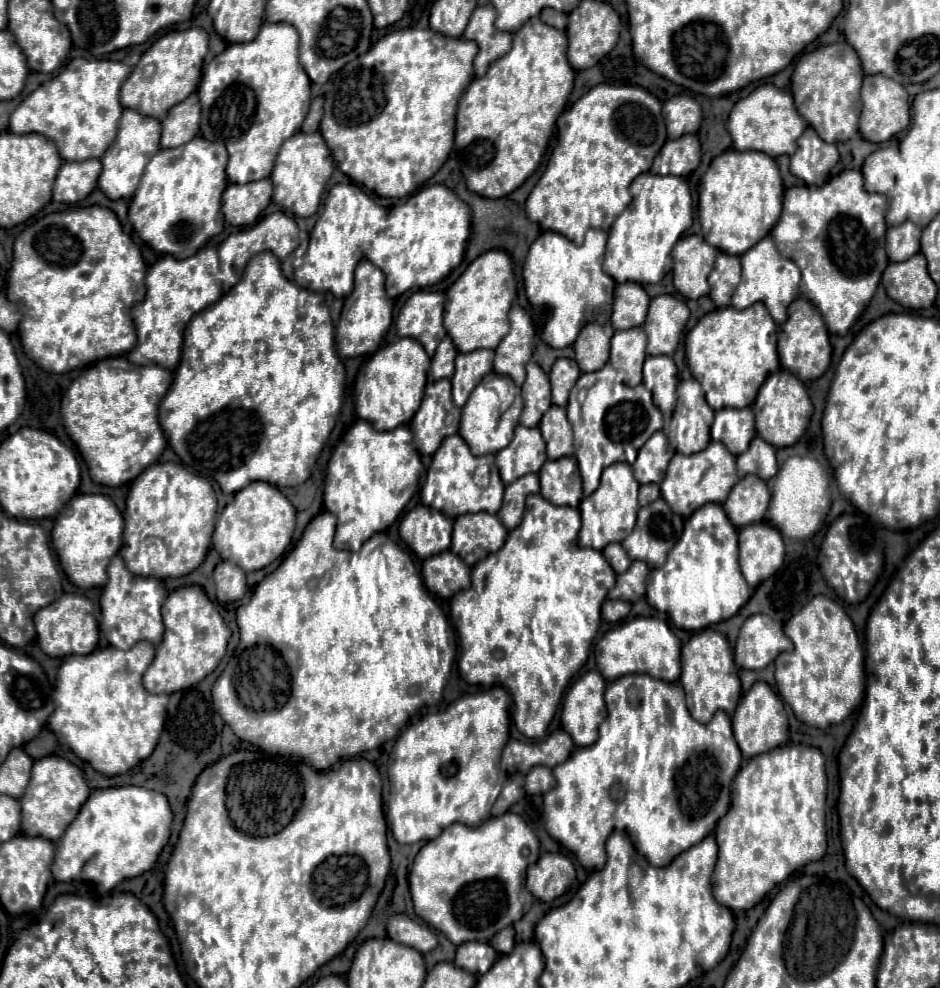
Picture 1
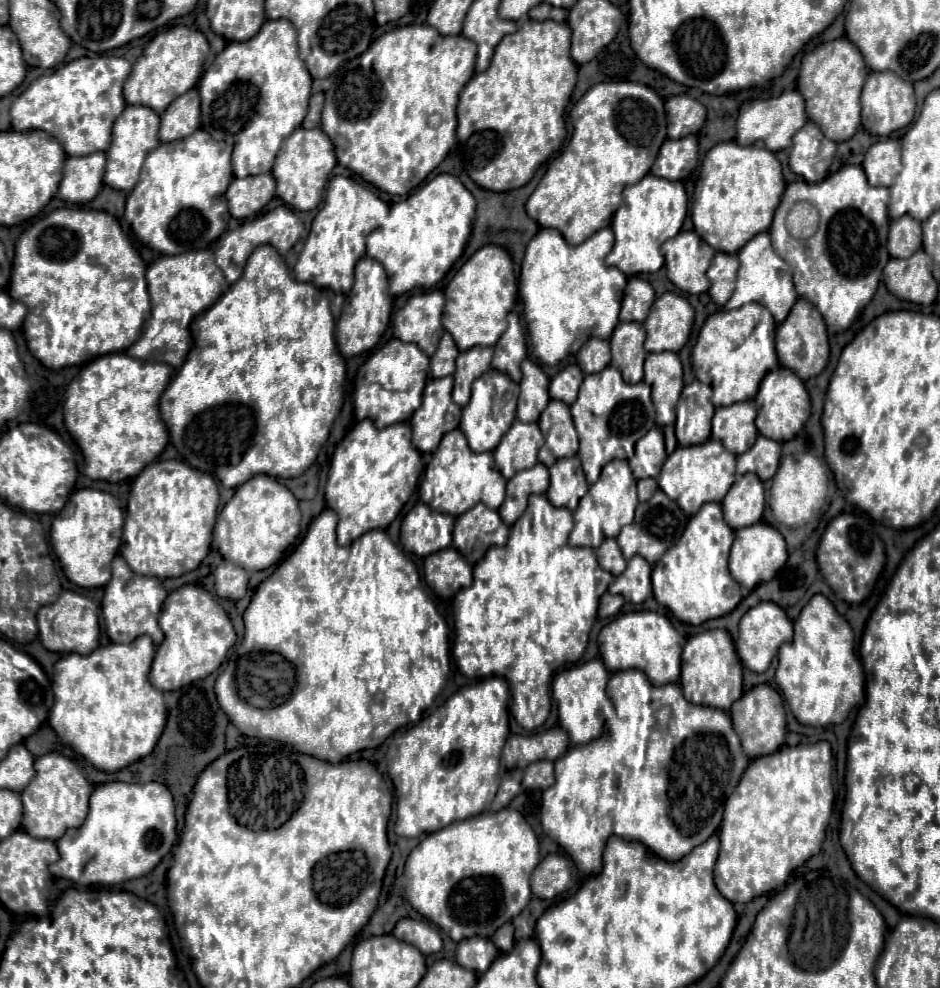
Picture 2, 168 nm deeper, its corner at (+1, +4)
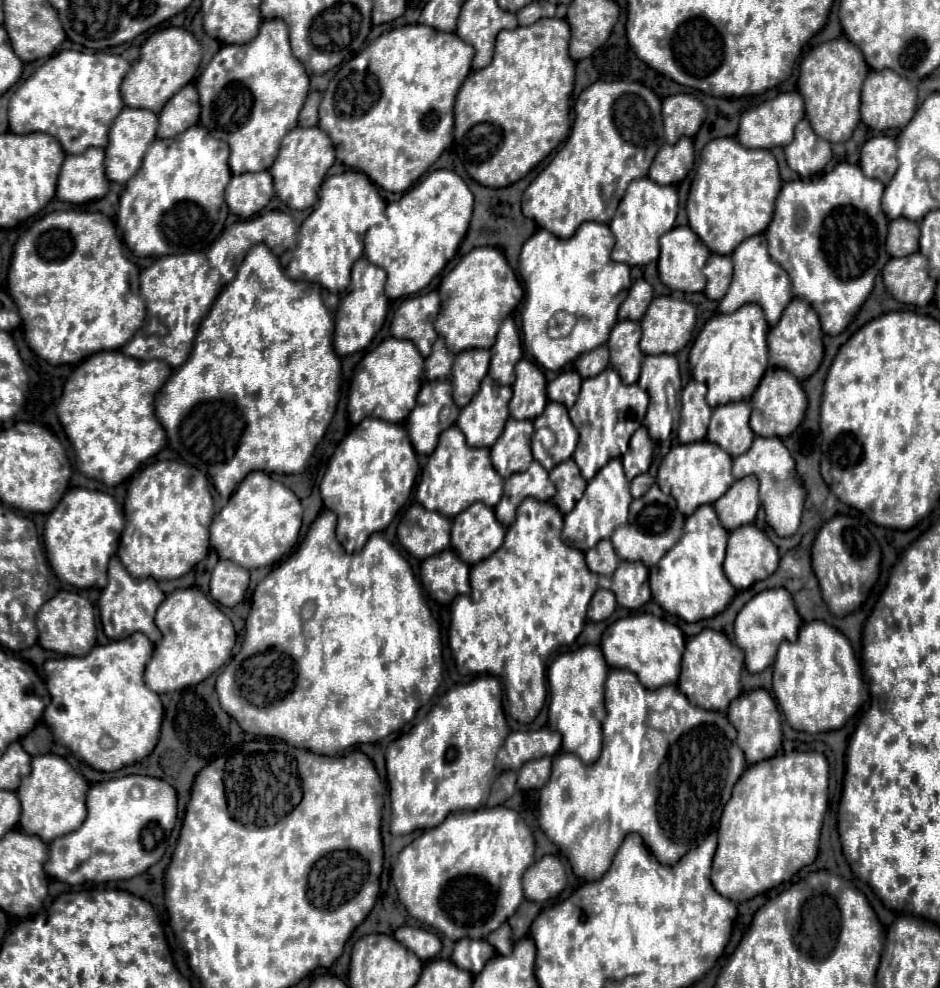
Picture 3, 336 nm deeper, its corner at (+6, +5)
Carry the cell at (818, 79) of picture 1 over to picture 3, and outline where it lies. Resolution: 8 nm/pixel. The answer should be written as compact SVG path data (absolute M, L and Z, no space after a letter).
M845 36L823 42L803 58L799 66L797 88L805 100L805 114L811 122L811 128L823 140L845 142L851 138L855 126L859 124L859 94L867 72L869 66L861 50Z

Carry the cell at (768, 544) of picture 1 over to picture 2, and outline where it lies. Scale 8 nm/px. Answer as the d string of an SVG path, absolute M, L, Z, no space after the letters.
M754 523L752 527L742 527L736 531L736 539L732 545L732 555L730 555L730 571L732 577L744 587L744 593L750 593L756 585L770 581L786 563L788 551L786 551L786 541L780 535L778 529L774 529L768 523Z

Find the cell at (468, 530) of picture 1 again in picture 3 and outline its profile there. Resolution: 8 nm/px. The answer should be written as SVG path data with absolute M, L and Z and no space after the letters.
M481 502L471 504L467 510L453 518L451 548L467 562L477 564L501 548L505 526L495 518L493 508Z

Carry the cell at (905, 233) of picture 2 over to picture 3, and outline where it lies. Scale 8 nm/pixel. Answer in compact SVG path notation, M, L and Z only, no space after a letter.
M897 218L889 222L887 252L893 258L901 258L919 250L919 224L907 218Z

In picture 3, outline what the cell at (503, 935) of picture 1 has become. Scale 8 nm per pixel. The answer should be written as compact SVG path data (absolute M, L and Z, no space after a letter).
M505 922L503 926L499 926L499 930L491 932L491 934L487 936L487 942L489 942L491 946L495 946L495 950L497 950L499 954L509 954L509 952L511 952L511 928L509 928L509 924Z

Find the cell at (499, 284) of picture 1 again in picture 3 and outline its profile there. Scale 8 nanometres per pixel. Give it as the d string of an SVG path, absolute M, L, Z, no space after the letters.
M491 246L473 248L461 258L461 262L441 280L439 286L441 310L435 318L435 330L445 338L451 352L469 348L491 348L499 322L511 314L511 310L523 298L523 288L501 250Z

